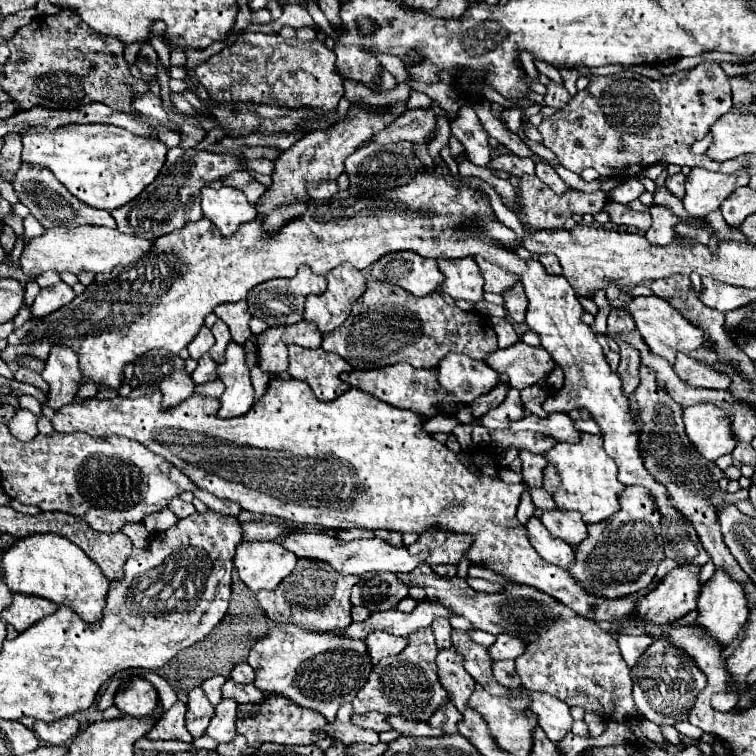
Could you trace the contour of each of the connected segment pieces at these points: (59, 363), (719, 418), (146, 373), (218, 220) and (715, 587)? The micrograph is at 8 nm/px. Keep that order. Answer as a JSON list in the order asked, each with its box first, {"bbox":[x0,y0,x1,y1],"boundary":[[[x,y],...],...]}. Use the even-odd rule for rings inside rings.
[{"bbox":[42,346,80,410],"boundary":[[[62,346],[52,348],[42,370],[42,378],[50,386],[50,396],[46,402],[48,408],[60,410],[62,406],[70,404],[80,386],[80,368],[76,354]]]},{"bbox":[684,404,736,460],"boundary":[[[696,404],[684,408],[684,426],[690,442],[708,460],[730,454],[736,446],[730,432],[728,414],[718,406]]]},{"bbox":[134,352,194,408],"boundary":[[[146,352],[134,364],[134,374],[142,386],[156,386],[162,392],[162,408],[178,406],[194,394],[194,382],[178,354]]]},{"bbox":[202,188,256,236],"boundary":[[[202,188],[202,212],[222,236],[232,236],[240,224],[256,218],[256,208],[246,200],[240,190],[234,188]]]},{"bbox":[696,570,750,646],"boundary":[[[716,570],[714,576],[706,584],[702,584],[696,608],[698,608],[696,622],[708,628],[724,646],[736,638],[736,634],[742,630],[750,614],[746,604],[746,592],[742,592],[742,584],[738,584],[738,580],[730,580],[730,576],[726,576],[726,572],[722,570]]]}]

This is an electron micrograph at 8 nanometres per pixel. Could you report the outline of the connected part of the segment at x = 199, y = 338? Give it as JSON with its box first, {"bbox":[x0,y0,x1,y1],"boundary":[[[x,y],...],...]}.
{"bbox":[188,328,214,360],"boundary":[[[202,328],[198,334],[196,334],[196,338],[188,344],[188,352],[190,352],[190,358],[194,358],[194,360],[198,360],[202,354],[206,354],[210,348],[214,346],[214,336],[212,336],[212,332],[210,332],[210,328]]]}

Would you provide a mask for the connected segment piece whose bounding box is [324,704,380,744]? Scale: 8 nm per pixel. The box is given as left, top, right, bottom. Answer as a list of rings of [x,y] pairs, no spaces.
[[[344,704],[338,714],[336,720],[326,724],[324,734],[342,740],[342,744],[354,744],[354,742],[368,742],[368,744],[378,744],[378,734],[370,732],[370,730],[362,730],[358,726],[354,726],[350,722],[350,714],[352,714],[352,704]]]

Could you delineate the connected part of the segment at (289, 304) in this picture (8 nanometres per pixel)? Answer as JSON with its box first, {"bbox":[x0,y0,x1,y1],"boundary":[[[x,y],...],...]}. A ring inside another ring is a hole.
{"bbox":[248,268,326,326],"boundary":[[[302,268],[294,278],[274,278],[268,282],[262,282],[254,286],[248,296],[248,308],[250,314],[258,320],[264,320],[268,326],[282,326],[282,324],[296,324],[302,320],[304,314],[304,300],[308,294],[322,294],[326,290],[326,280],[324,276],[312,274],[312,270]]]}

